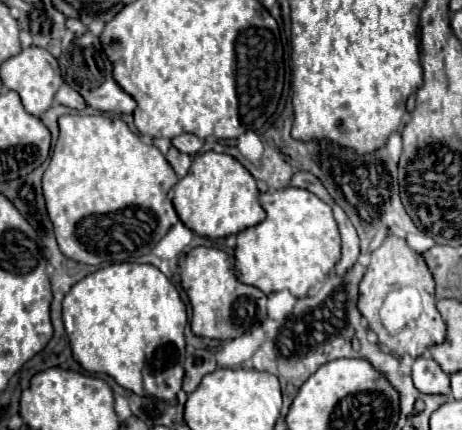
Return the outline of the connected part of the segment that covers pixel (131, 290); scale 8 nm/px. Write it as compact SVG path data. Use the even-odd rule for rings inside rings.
M113 263L109 267L103 267L87 277L83 277L79 283L75 283L71 287L71 291L65 295L63 299L63 323L65 323L65 331L69 335L71 341L71 351L73 351L73 359L89 373L105 373L109 377L113 377L121 387L133 391L135 395L141 397L159 397L165 401L175 401L177 391L181 391L181 381L183 381L183 361L185 361L185 337L183 337L183 329L187 323L187 313L185 313L185 305L177 293L177 289L173 287L173 283L155 267L155 265L141 265L141 263Z

